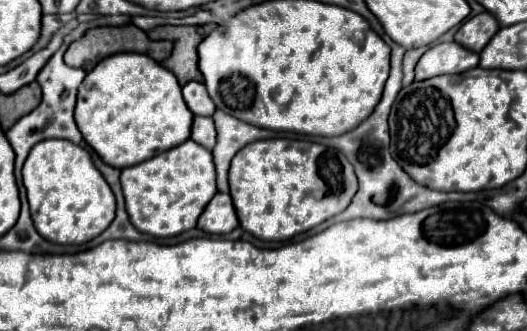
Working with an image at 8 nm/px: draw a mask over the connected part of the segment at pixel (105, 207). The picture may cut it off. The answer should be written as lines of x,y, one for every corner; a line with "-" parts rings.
65,139
37,143
25,165
23,185
31,207
35,229
53,243
81,245
101,235
115,217
115,195
103,175
95,169
89,153

